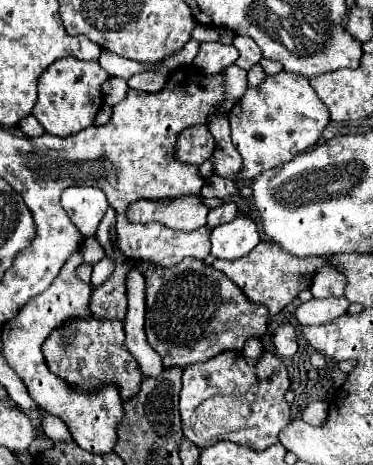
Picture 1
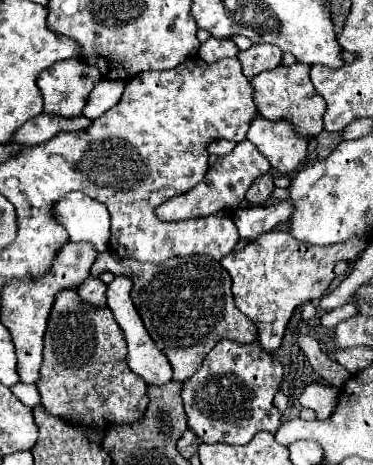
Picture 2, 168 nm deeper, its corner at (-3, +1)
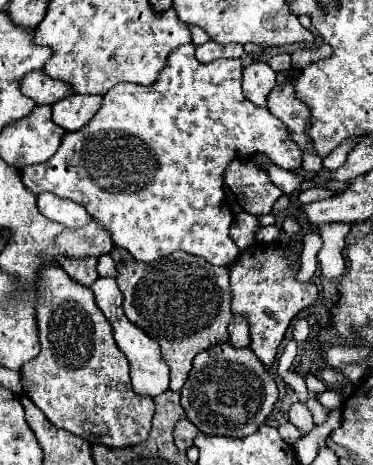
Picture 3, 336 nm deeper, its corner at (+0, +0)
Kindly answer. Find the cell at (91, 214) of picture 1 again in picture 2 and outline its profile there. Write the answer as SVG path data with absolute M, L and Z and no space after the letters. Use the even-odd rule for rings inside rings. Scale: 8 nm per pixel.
M69 192L53 204L51 212L53 220L67 230L71 242L91 242L99 252L105 252L109 248L109 212L101 202L85 196L83 192Z

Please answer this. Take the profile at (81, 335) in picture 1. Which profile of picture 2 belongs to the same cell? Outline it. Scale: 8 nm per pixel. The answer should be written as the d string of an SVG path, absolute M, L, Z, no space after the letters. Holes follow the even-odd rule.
M77 290L59 292L47 320L41 376L35 384L45 412L103 430L113 424L143 420L149 406L147 384L127 366L125 338L119 324L107 306L89 306L77 298Z

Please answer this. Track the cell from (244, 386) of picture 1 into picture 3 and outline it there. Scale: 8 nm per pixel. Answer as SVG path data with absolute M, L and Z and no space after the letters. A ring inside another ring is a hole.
M222 343L204 353L198 353L180 393L186 417L204 435L230 439L244 439L256 433L278 399L274 379L270 377L268 369L256 359L252 349L238 349L230 343Z

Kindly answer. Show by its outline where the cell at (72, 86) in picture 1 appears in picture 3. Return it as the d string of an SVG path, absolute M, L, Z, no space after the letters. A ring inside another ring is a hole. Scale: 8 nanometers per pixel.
M42 69L28 73L20 81L20 91L36 101L36 105L54 105L60 99L74 95L68 83L60 83L60 79L48 77Z

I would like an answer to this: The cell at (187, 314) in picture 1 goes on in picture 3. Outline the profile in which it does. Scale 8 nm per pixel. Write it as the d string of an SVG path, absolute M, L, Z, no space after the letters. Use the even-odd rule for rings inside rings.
M114 249L112 259L118 269L116 281L124 295L126 317L162 347L162 357L170 367L170 389L180 391L192 359L200 351L228 343L228 325L232 323L228 269L188 253L172 253L144 265L134 261L128 251Z

